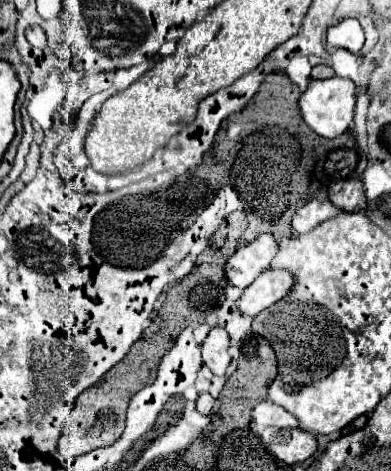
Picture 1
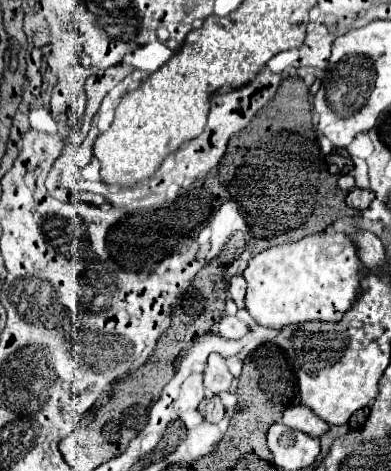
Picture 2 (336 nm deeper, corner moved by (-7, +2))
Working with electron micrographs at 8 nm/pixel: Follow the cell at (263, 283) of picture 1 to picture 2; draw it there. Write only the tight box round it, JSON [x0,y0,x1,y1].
[242,233,362,329]

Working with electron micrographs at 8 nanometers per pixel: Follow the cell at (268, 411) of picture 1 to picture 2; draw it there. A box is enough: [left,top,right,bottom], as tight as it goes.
[282,405,328,437]

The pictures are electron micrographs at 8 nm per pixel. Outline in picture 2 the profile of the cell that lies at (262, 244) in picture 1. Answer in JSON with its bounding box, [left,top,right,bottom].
[230,275,246,307]

